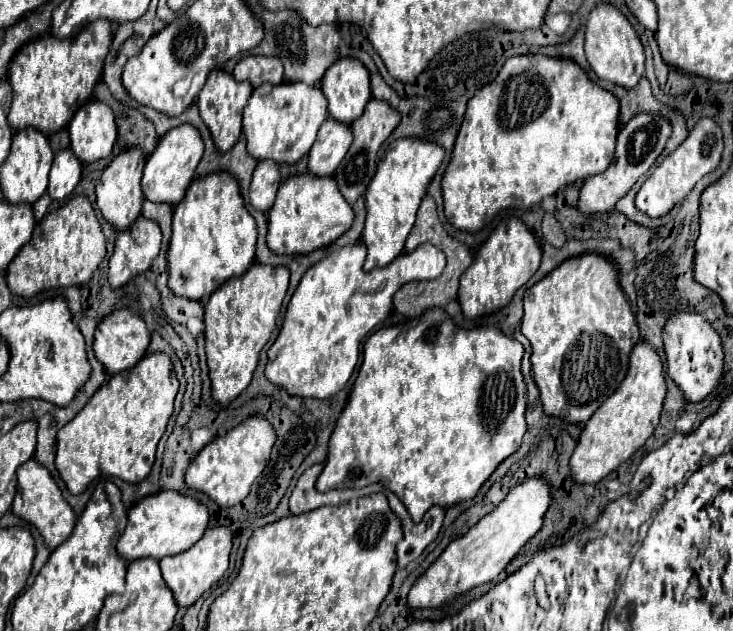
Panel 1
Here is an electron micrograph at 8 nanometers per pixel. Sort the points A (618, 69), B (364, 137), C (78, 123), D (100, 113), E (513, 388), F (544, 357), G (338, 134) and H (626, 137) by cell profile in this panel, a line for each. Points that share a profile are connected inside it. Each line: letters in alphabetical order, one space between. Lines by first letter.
A
B
C D
E
F
G
H

